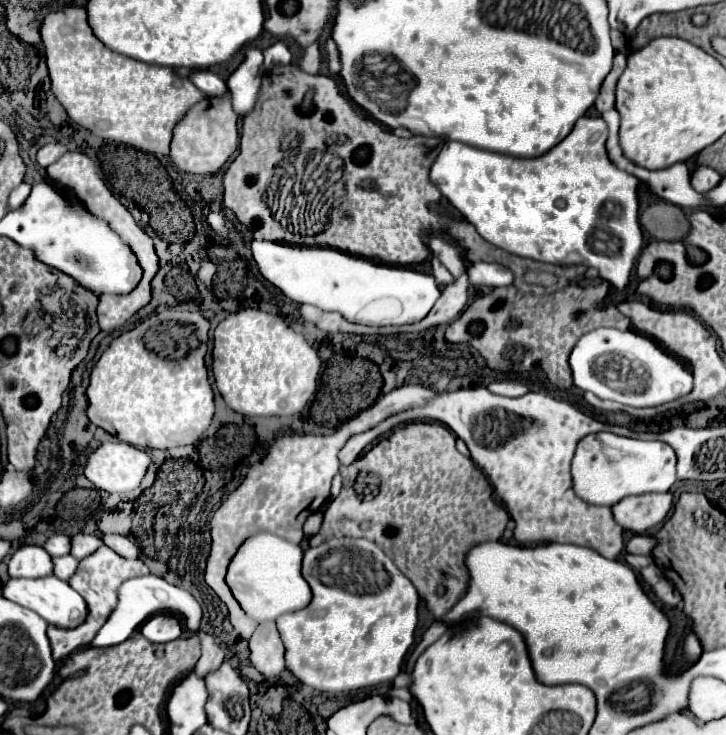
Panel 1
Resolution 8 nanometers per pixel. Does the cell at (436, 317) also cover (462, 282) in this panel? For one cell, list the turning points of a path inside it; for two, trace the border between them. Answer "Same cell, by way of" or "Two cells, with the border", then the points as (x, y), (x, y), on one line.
Same cell, by way of (437, 317)

